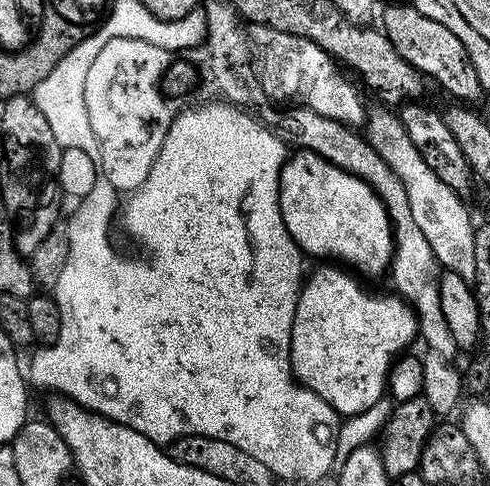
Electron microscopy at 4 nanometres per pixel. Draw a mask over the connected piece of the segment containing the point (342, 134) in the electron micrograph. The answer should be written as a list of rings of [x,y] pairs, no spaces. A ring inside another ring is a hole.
[[[267,98],[262,101],[258,107],[253,110],[253,114],[257,120],[261,122],[272,135],[282,139],[288,146],[302,148],[303,150],[314,151],[322,156],[323,159],[330,161],[332,164],[338,165],[340,168],[346,169],[352,175],[364,179],[376,191],[377,195],[383,202],[388,216],[391,219],[393,231],[393,256],[389,263],[390,276],[392,275],[392,283],[395,288],[393,290],[402,298],[416,314],[417,332],[419,338],[428,345],[427,350],[431,354],[436,354],[444,360],[455,360],[455,356],[460,353],[457,342],[454,341],[454,335],[450,332],[450,327],[446,322],[444,312],[442,312],[442,303],[440,295],[440,278],[443,275],[443,268],[439,261],[434,257],[433,247],[430,245],[422,229],[415,222],[414,213],[411,212],[410,199],[406,194],[404,182],[393,173],[388,165],[382,160],[382,157],[372,144],[354,132],[351,126],[342,122],[334,121],[333,118],[322,117],[321,114],[314,113],[309,107],[298,107],[295,105],[289,107],[281,107],[279,104],[273,103],[273,100]]]

